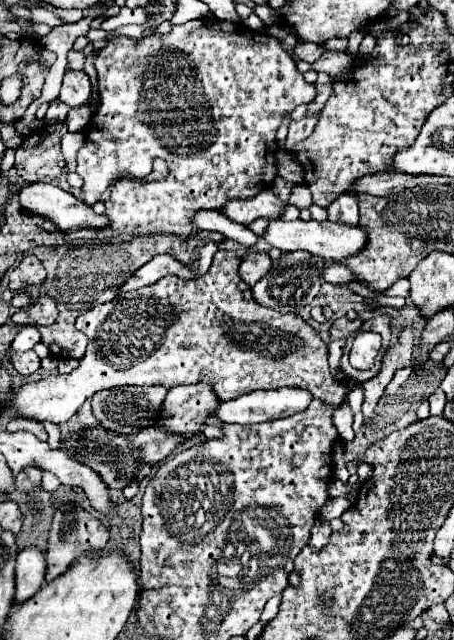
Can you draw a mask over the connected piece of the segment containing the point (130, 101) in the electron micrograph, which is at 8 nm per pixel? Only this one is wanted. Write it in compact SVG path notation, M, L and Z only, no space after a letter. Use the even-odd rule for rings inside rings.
M202 18L202 20L192 20L180 26L172 26L172 30L168 34L152 34L142 38L140 42L126 38L126 36L118 36L112 38L108 42L108 46L104 46L98 52L96 58L96 70L98 70L98 82L100 82L100 106L96 110L96 114L90 120L90 126L86 126L86 140L84 146L78 150L78 168L76 172L84 178L84 186L82 186L82 200L86 204L94 204L104 190L108 190L108 186L114 184L110 198L104 202L106 206L106 216L110 220L108 228L130 234L128 230L138 230L142 228L142 232L136 232L138 236L152 236L152 234L174 234L182 240L194 236L196 232L200 232L194 226L194 216L198 210L222 210L226 206L226 200L248 200L250 196L262 192L262 188L270 188L272 180L276 178L276 152L278 152L278 144L276 144L276 130L282 124L284 116L292 114L292 110L300 104L308 104L314 100L316 96L316 88L314 84L306 84L304 76L296 70L296 62L292 60L292 56L282 48L280 40L268 34L260 34L260 32L252 32L248 30L244 24L234 24L234 22L222 22L216 18ZM154 158L164 158L168 164L168 176L164 180L154 180L154 182L146 182L142 178L146 178L150 174L152 168L152 160Z

